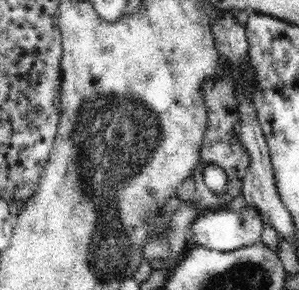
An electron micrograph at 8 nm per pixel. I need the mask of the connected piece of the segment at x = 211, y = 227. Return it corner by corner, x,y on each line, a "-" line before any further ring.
246,206
241,210
231,210
226,207
209,209
199,214
195,222
189,226
187,242
199,244
199,247
205,247
210,251
231,252
255,242
262,242
263,228
263,219
254,208

